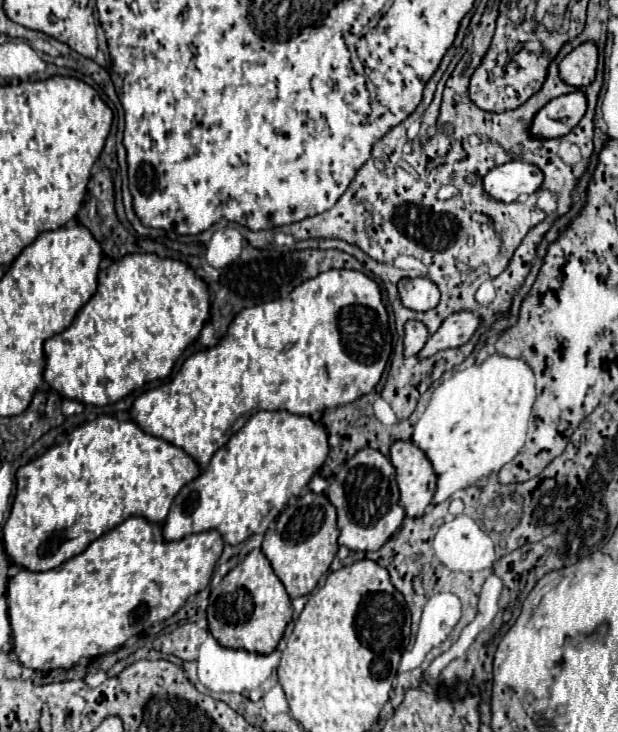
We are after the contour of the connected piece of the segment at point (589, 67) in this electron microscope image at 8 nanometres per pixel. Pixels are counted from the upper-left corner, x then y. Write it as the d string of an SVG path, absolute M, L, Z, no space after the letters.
M582 43L570 51L558 65L560 79L572 87L586 87L594 81L598 65L598 49L594 43Z

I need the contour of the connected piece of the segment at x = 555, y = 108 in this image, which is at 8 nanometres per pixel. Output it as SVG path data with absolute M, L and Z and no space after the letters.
M582 91L560 95L546 103L532 119L530 135L540 139L554 139L568 135L586 113L586 97Z

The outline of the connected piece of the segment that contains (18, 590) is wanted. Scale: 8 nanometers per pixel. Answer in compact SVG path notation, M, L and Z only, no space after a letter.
M128 517L118 527L92 541L86 551L56 569L44 573L20 569L18 575L8 581L6 591L8 617L12 625L12 651L24 667L34 671L70 669L82 659L110 653L152 623L172 617L190 595L200 593L210 583L222 547L224 543L218 531L204 531L166 543L158 523L150 523L144 517Z

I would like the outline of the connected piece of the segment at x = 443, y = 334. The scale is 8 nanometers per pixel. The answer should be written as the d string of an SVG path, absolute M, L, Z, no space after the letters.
M460 311L456 315L450 315L448 319L444 319L444 323L438 327L438 331L428 337L428 343L424 343L424 347L420 349L420 355L416 355L416 357L426 359L442 349L464 345L478 329L478 323L480 323L478 315L474 315L470 311Z

